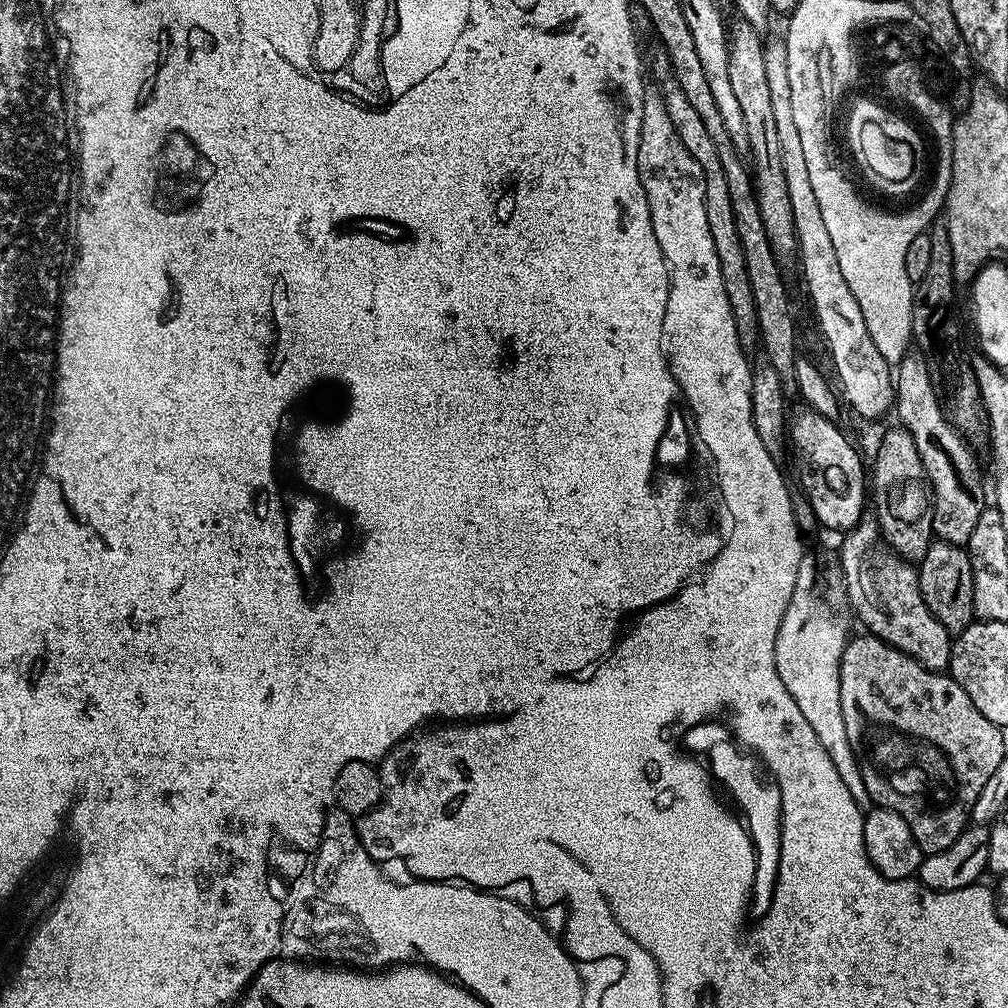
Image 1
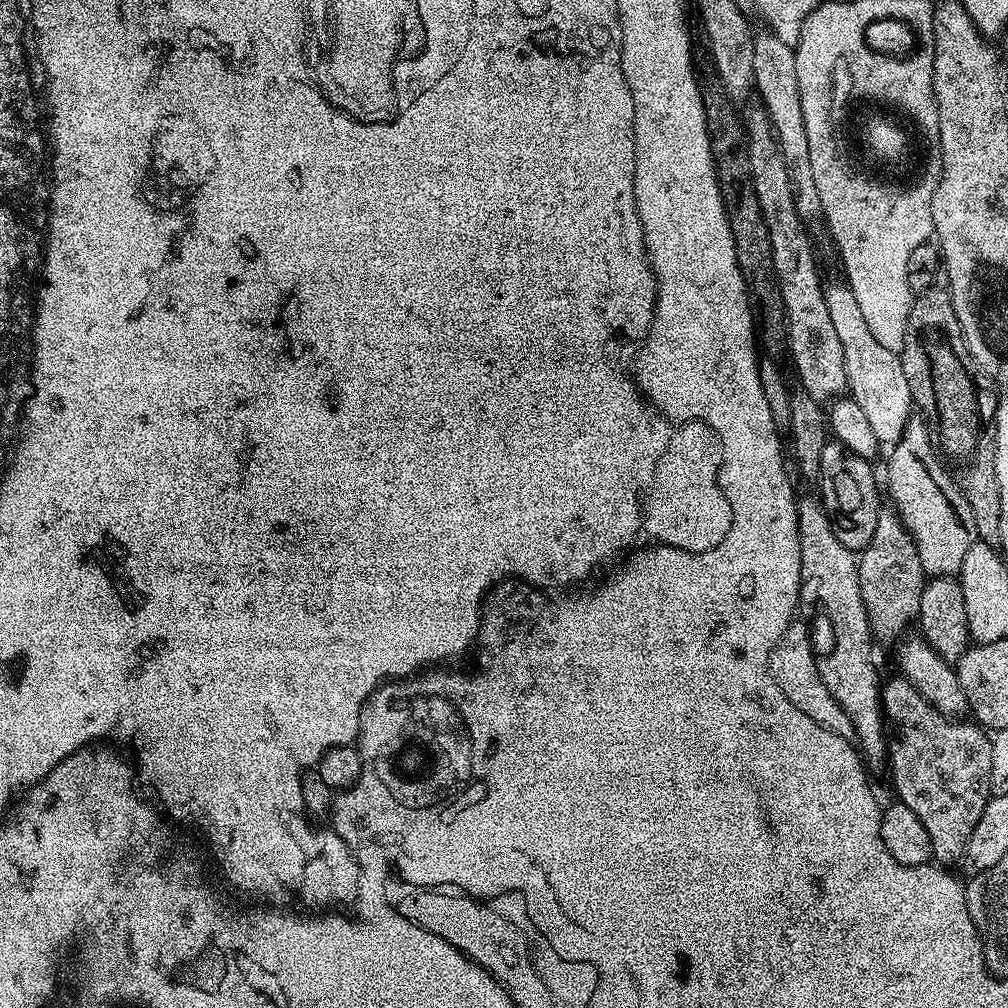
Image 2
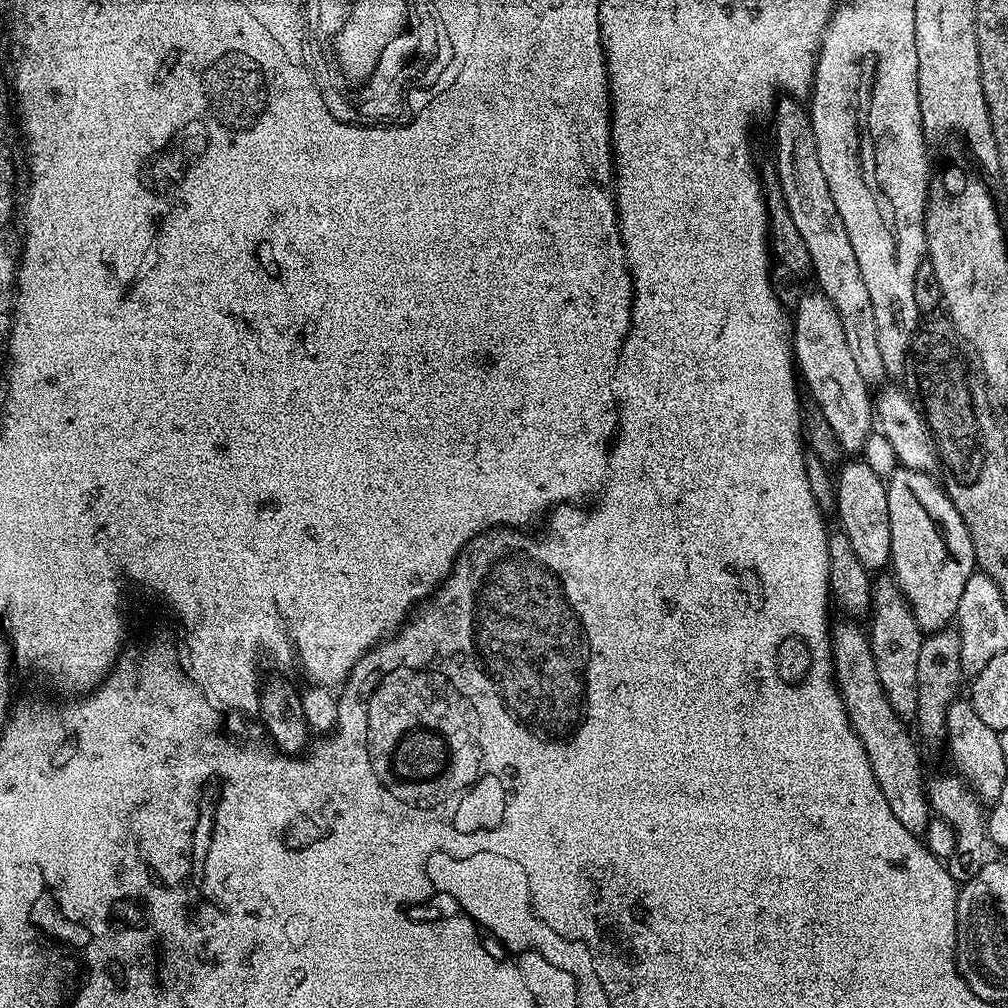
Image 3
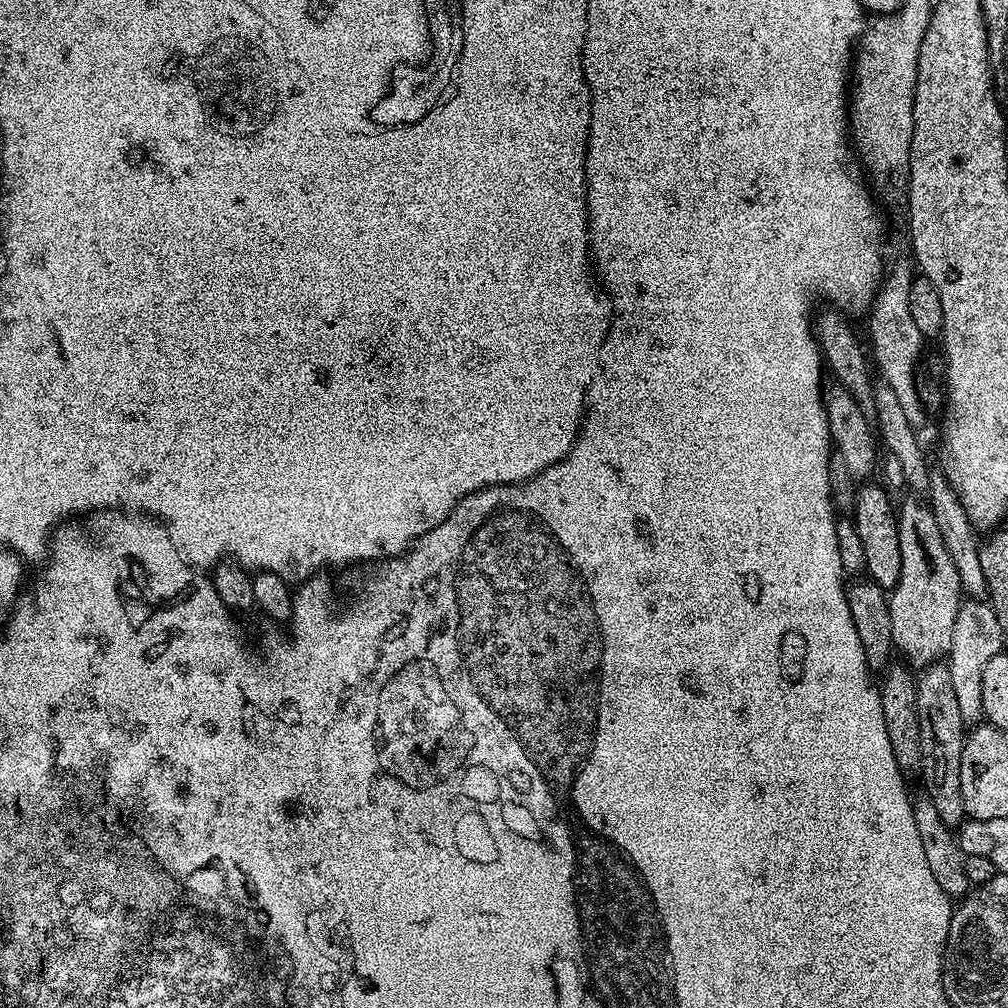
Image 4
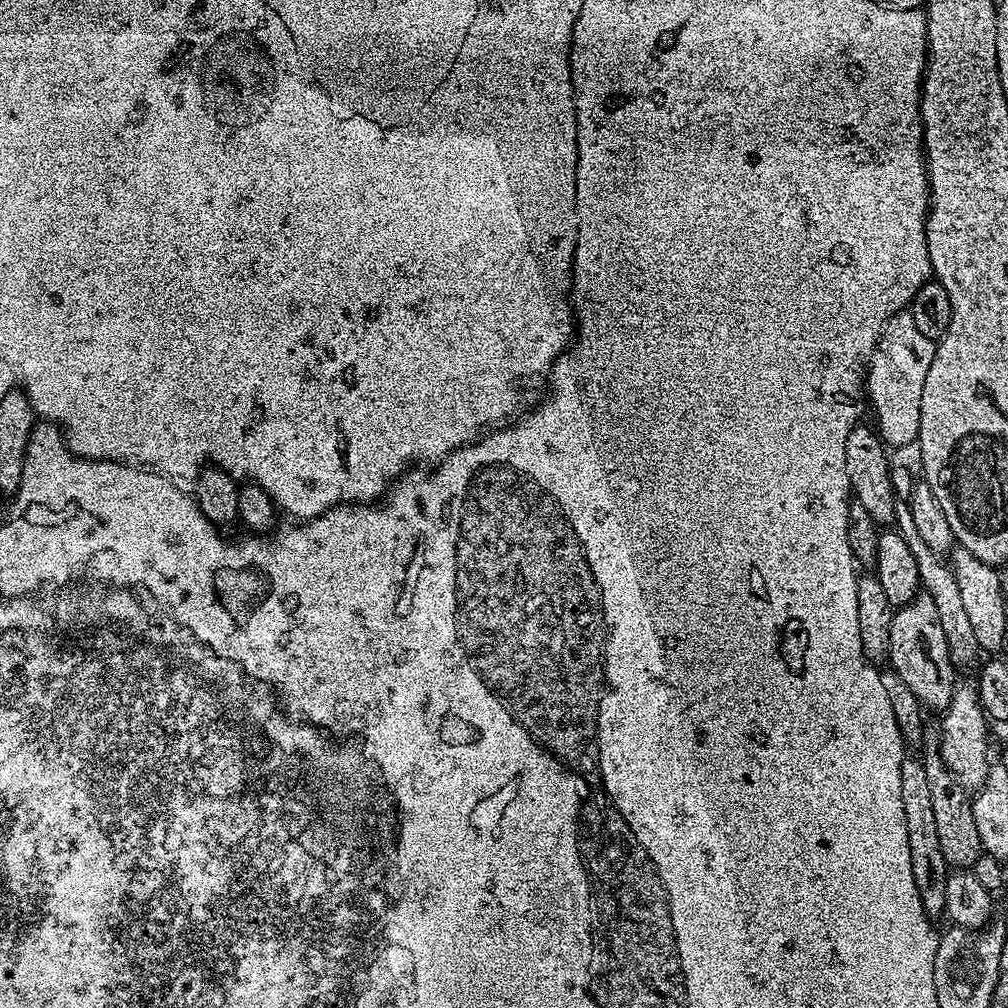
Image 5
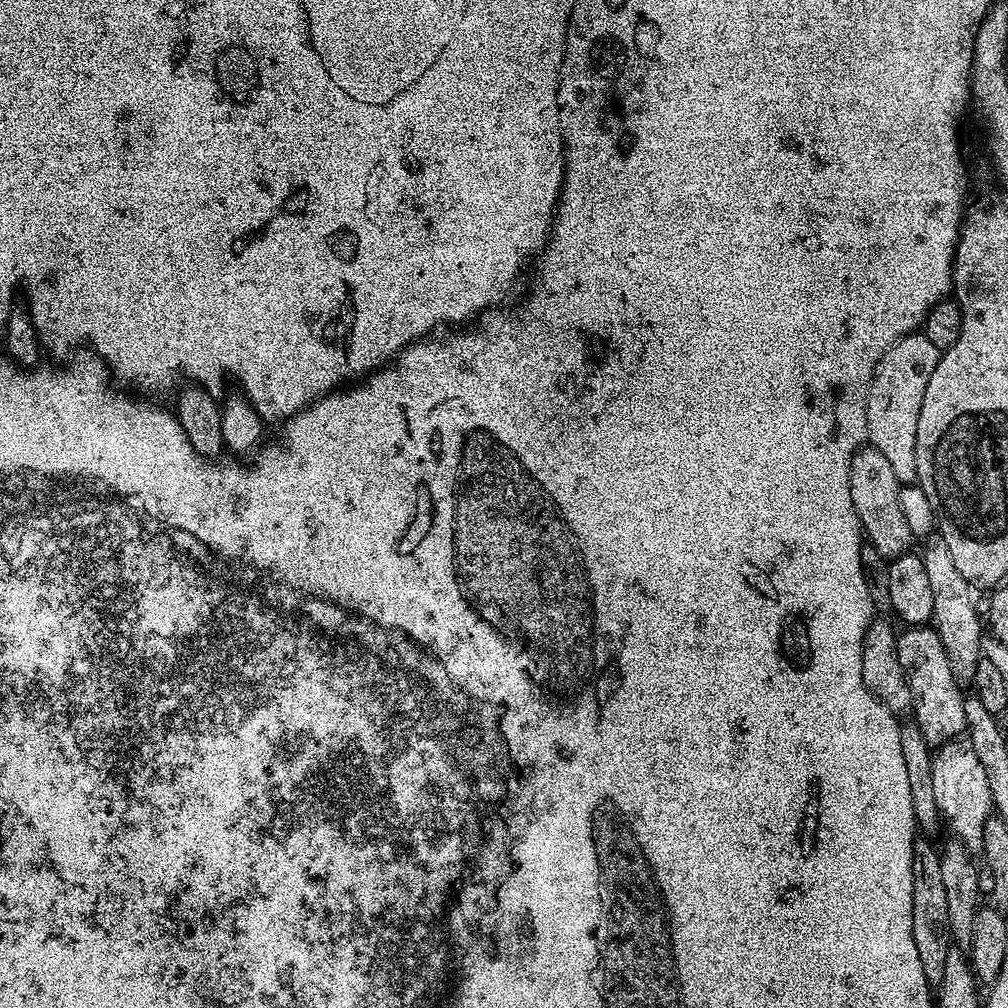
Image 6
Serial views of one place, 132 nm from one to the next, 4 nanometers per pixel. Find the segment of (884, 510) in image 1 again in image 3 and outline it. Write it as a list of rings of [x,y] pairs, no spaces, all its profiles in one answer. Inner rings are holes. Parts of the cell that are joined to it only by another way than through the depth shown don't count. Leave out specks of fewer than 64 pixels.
[[[877,579],[872,585],[872,625],[867,625],[866,631],[874,654],[874,666],[878,670],[878,682],[882,682],[882,690],[886,690],[886,698],[890,698],[890,706],[894,706],[894,714],[908,722],[918,710],[918,654],[922,650],[925,633],[921,632],[895,579],[887,579]]]

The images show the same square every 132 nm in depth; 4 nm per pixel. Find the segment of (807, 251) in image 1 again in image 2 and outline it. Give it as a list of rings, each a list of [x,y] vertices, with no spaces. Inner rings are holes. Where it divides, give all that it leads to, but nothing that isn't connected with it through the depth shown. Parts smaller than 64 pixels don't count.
[[[847,283],[824,284],[826,306],[830,309],[830,318],[834,321],[834,331],[842,341],[842,358],[846,358],[846,378],[848,392],[859,409],[866,414],[871,429],[880,446],[891,446],[902,438],[904,427],[913,419],[914,405],[910,394],[910,382],[906,382],[906,370],[902,370],[899,355],[886,346],[882,346],[870,334],[866,326],[866,317],[858,306],[858,298],[848,288]]]

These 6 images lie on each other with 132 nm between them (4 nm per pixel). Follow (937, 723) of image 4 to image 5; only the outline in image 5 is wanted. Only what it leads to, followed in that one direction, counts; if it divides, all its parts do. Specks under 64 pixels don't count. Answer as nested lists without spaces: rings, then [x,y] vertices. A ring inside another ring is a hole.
[[[925,727],[922,741],[922,759],[926,766],[926,778],[930,782],[930,794],[938,830],[938,842],[942,845],[942,858],[946,858],[949,869],[970,870],[984,852],[982,838],[978,838],[978,826],[974,826],[974,814],[969,793],[944,767],[940,757],[940,728]]]

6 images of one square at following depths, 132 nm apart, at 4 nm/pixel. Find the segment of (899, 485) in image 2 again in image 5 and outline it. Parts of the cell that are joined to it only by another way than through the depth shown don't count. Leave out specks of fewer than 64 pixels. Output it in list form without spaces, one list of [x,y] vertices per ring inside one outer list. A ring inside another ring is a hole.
[[[928,595],[915,596],[905,608],[895,609],[890,629],[887,659],[890,668],[910,686],[925,709],[943,710],[950,706],[958,683],[958,668],[952,664],[945,631],[939,621],[934,599]]]

